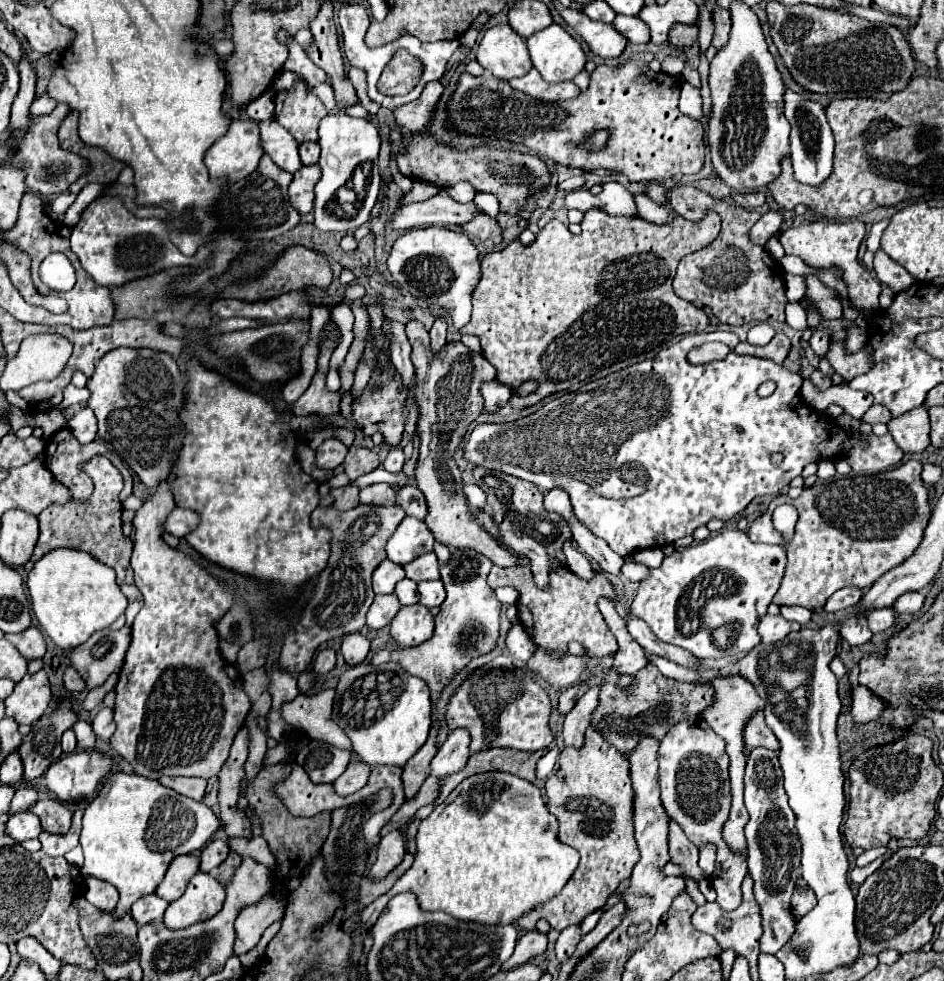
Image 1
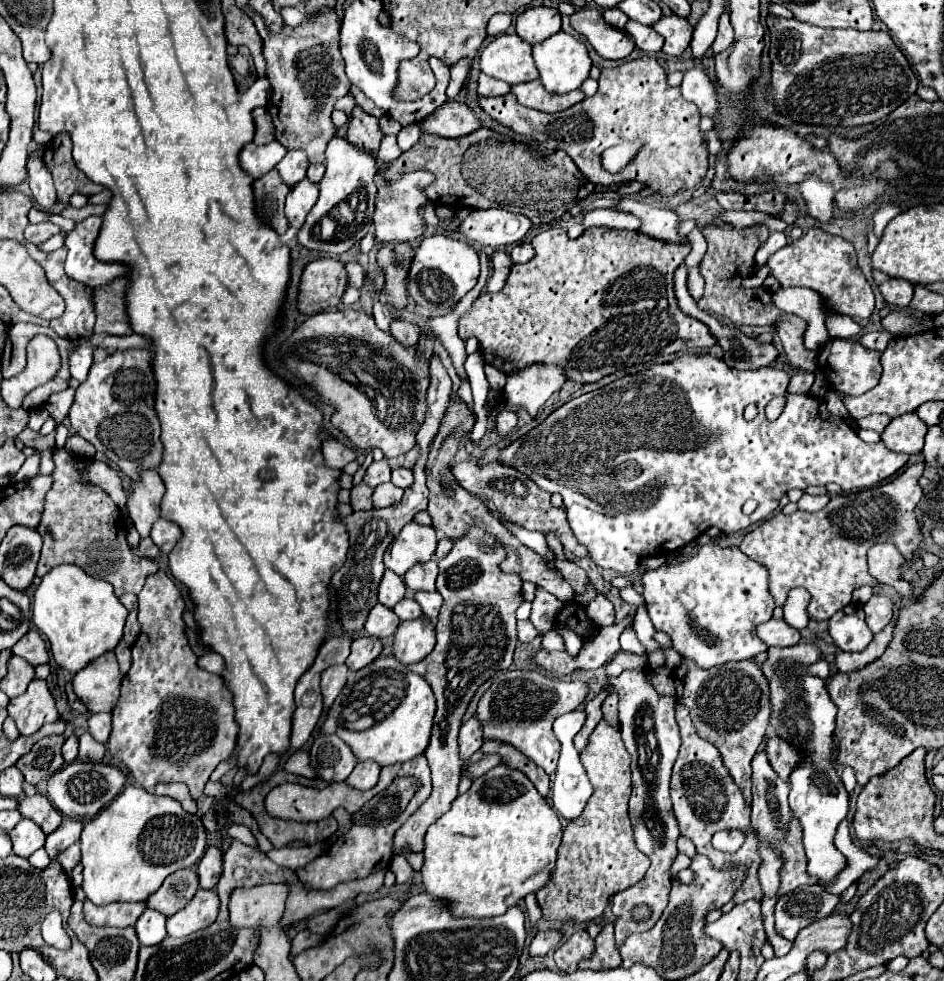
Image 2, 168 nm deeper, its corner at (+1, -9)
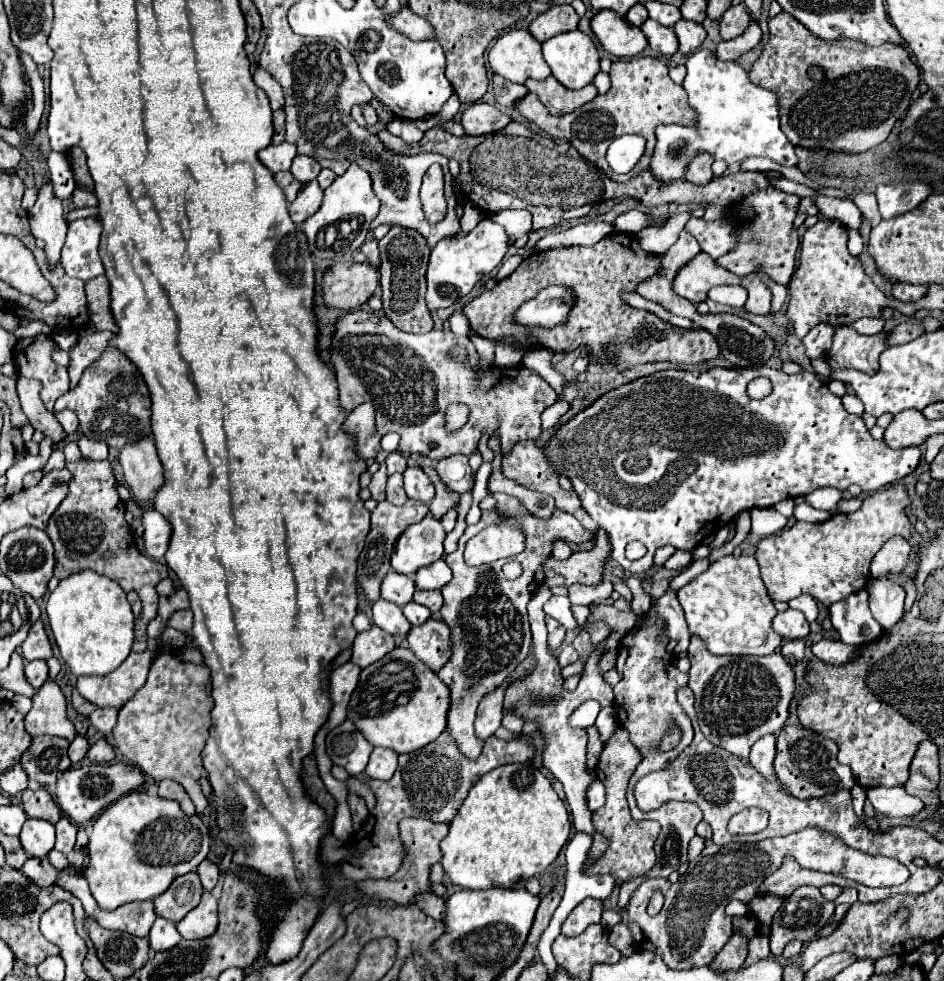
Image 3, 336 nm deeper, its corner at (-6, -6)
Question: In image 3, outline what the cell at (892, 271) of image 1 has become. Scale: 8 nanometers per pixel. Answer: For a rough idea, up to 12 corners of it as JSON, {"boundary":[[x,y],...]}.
{"boundary":[[896,283],[892,295],[898,301],[918,301],[926,285]]}

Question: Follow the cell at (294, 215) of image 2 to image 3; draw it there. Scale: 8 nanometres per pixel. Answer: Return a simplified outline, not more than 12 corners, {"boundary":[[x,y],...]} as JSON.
{"boundary":[[318,181],[306,183],[288,205],[290,219],[302,223],[322,203]]}

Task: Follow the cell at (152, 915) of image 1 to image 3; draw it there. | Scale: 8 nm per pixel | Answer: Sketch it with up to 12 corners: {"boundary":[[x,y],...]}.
{"boundary":[[158,917],[148,941],[152,951],[176,947],[182,937],[176,925]]}

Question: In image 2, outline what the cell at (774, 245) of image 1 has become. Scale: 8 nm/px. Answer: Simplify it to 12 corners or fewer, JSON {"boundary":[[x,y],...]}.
{"boundary":[[771,232],[757,250],[757,264],[765,266],[785,244],[783,232]]}

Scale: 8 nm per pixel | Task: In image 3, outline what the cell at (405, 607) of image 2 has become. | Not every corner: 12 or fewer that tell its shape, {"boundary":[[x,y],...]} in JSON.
{"boundary":[[424,605],[402,607],[406,619],[416,627],[430,619]]}

